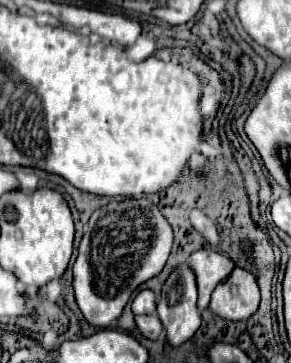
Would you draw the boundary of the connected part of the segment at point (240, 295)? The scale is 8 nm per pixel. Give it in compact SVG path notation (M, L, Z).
M235 267L227 279L223 279L211 297L209 309L229 321L245 321L259 309L259 285L251 271Z

